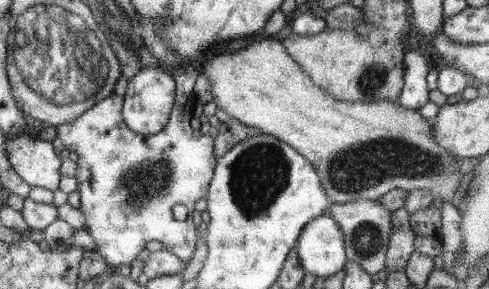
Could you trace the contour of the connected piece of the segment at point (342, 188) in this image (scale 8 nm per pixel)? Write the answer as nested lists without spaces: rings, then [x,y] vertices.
[[[273,37],[257,41],[241,50],[237,50],[234,53],[219,53],[211,51],[207,60],[203,59],[205,66],[203,67],[204,74],[209,78],[210,90],[213,94],[213,102],[217,105],[217,108],[223,109],[231,118],[235,118],[237,121],[248,125],[249,127],[259,128],[261,133],[269,134],[276,137],[287,145],[295,148],[297,153],[300,153],[305,159],[311,162],[314,170],[322,181],[323,189],[327,194],[330,202],[335,203],[349,203],[351,201],[357,201],[359,199],[378,199],[383,197],[388,191],[392,189],[404,189],[407,192],[417,189],[427,189],[432,191],[433,197],[440,197],[442,201],[451,199],[454,192],[460,184],[460,157],[454,156],[449,153],[447,149],[442,148],[437,144],[432,134],[432,122],[423,118],[417,110],[403,109],[401,105],[397,103],[389,103],[389,101],[375,101],[373,103],[359,102],[359,101],[340,101],[334,98],[330,93],[327,93],[324,89],[321,89],[317,84],[312,82],[312,79],[301,69],[301,66],[286,52],[285,46]]]

